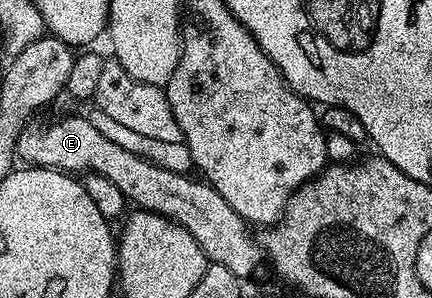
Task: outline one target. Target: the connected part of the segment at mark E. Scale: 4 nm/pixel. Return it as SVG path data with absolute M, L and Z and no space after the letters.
M87 116L60 117L57 121L52 121L49 125L42 126L41 129L26 128L17 141L16 152L21 158L24 156L28 160L25 162L32 167L59 169L69 175L84 175L87 173L106 175L106 179L110 179L110 183L115 183L122 191L125 199L131 204L133 201L133 206L136 209L149 209L152 213L168 217L170 220L186 227L194 236L194 239L198 240L198 245L202 247L202 251L208 257L209 262L226 267L235 277L241 279L251 278L255 271L252 265L263 262L263 248L257 238L255 241L252 237L249 224L237 215L237 212L230 207L226 199L219 195L216 189L208 182L197 178L194 178L194 180L192 179L193 176L175 173L165 169L165 167L156 166L154 163L147 161L146 158L140 158L136 154L131 154L130 151L123 150L113 140L106 139L88 121Z

